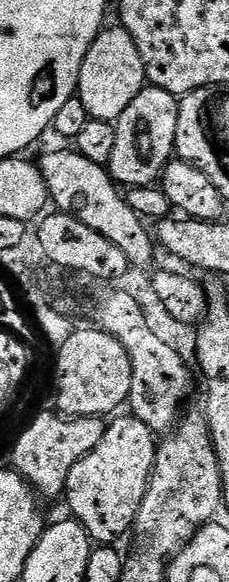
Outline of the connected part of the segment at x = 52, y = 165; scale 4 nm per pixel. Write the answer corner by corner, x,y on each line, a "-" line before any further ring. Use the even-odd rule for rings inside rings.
69,150
69,152
47,153
42,160
39,160
39,167
43,174
43,182
47,182
52,207
56,211
71,214
79,218
79,222
91,226
91,230
103,234
107,242
112,242
113,245
119,246
119,250
123,250
123,255
132,267
143,269
150,267
154,248
150,240
150,227
130,206
118,183
109,175
106,165
91,162
91,158
83,158
83,154

